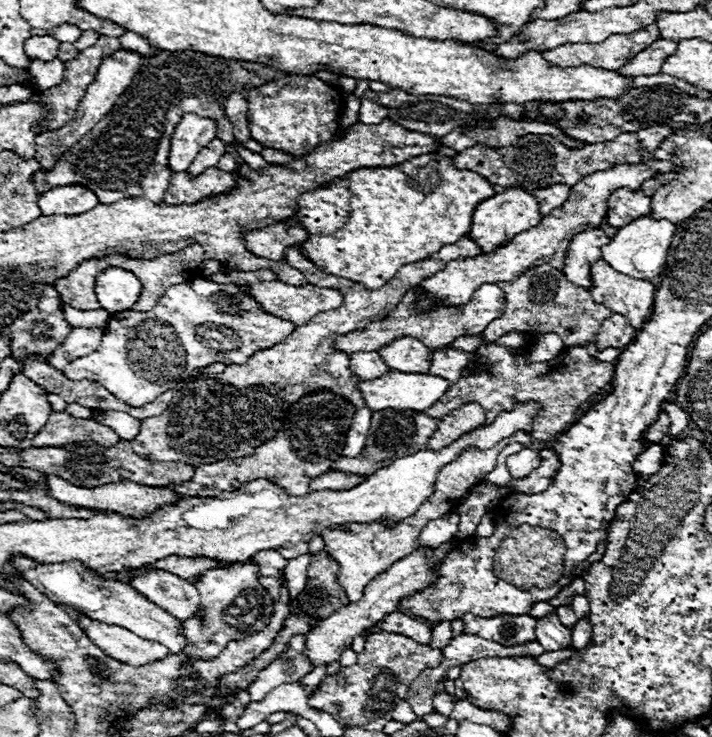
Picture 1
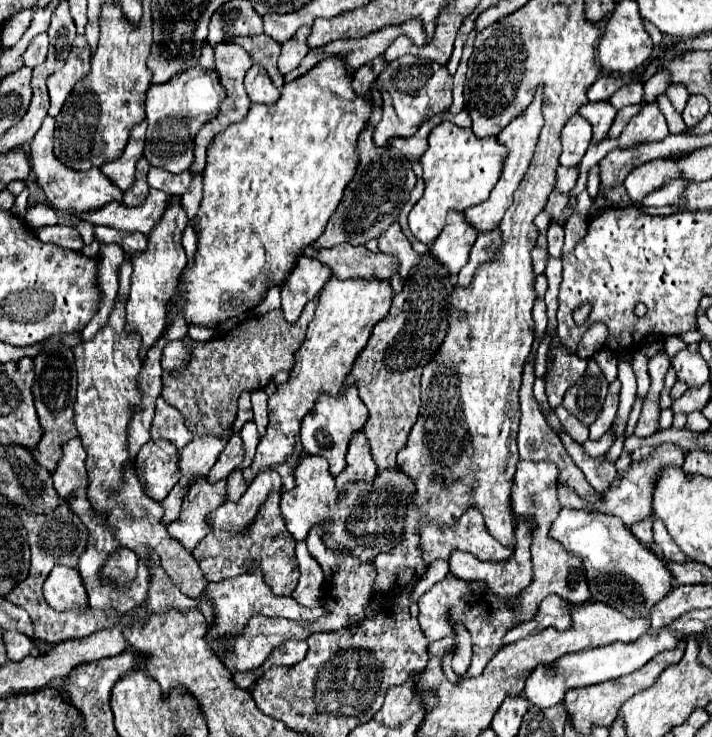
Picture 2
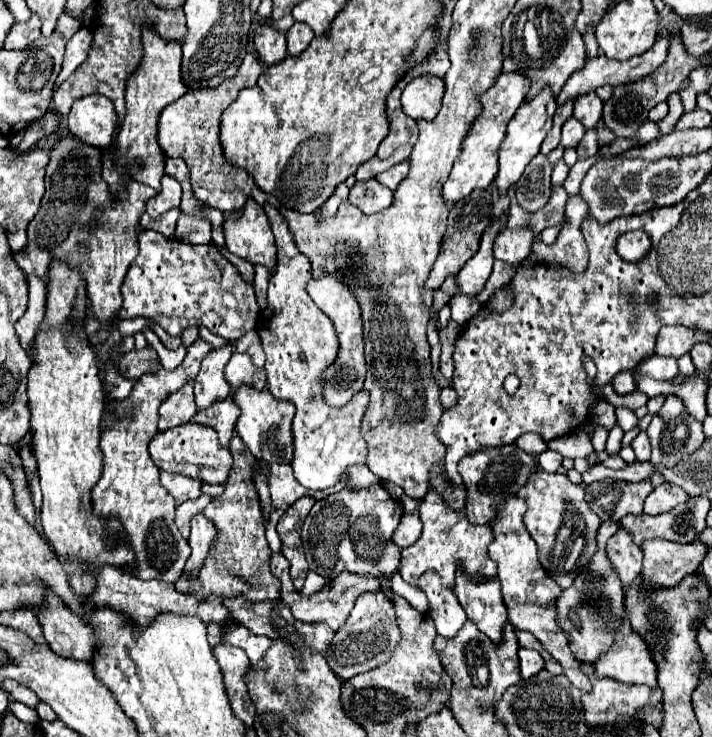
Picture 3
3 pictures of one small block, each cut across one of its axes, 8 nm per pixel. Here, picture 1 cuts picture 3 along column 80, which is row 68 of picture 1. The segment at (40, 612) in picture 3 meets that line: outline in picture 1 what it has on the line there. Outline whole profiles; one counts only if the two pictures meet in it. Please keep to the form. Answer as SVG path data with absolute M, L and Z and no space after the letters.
M658 38L652 46L648 46L638 56L634 56L618 72L620 74L628 74L628 76L650 76L650 74L658 74L660 72L660 66L664 64L664 60L668 56L674 54L676 46L678 46L678 42L674 42L674 40Z

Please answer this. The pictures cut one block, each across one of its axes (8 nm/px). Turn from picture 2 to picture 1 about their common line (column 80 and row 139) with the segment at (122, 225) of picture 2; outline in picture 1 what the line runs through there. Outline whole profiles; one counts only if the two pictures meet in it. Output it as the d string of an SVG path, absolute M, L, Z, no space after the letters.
M214 138L210 142L210 146L206 146L204 150L200 150L200 154L194 158L192 166L188 166L188 174L200 174L206 168L216 166L222 154L226 154L226 144L222 140L218 140L218 138Z

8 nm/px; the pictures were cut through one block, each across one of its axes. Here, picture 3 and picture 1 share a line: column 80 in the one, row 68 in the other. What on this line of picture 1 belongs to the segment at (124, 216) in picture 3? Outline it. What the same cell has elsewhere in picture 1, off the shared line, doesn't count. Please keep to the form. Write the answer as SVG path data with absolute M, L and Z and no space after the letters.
M160 52L148 58L140 74L136 74L136 88L130 88L130 96L120 96L118 112L110 112L104 120L94 126L80 142L76 142L68 152L58 158L54 170L38 170L34 174L36 192L42 194L64 184L88 186L98 196L100 204L112 204L128 196L146 196L152 202L164 200L164 190L168 188L170 168L168 152L170 138L186 112L198 116L216 118L218 138L230 144L238 156L254 170L261 170L268 163L260 154L251 152L240 142L236 142L232 124L222 114L222 100L230 92L246 92L274 80L280 72L254 62L224 62L200 52Z

